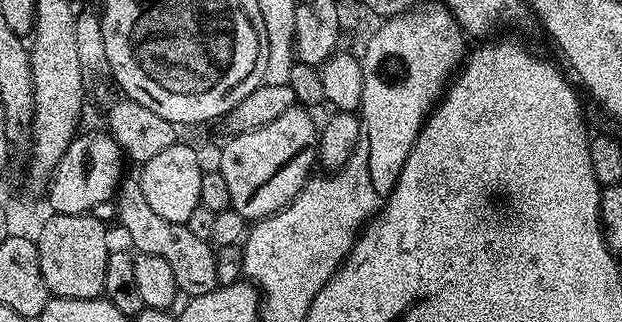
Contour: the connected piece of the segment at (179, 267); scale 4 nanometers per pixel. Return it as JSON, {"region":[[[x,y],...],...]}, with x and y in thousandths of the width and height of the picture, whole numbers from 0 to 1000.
{"region":[[[203,550],[195,559],[186,593],[186,630],[188,624],[190,693],[203,714],[211,755],[207,764],[217,783],[244,798],[264,798],[264,811],[270,811],[270,826],[277,832],[283,860],[288,904],[310,922],[347,901],[347,780],[333,745],[315,736],[309,727],[309,711],[302,711],[296,693],[264,686],[264,674],[257,674],[257,661],[248,658],[244,637],[232,624],[232,599],[220,553]]]}

